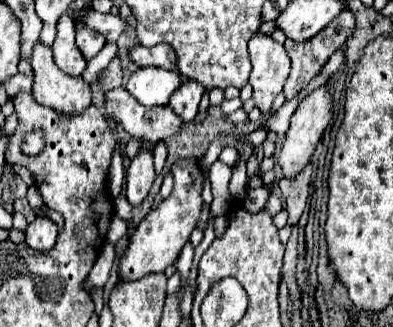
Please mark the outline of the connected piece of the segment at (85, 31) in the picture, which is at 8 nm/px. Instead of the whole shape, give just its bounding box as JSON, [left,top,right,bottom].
[76,21,106,59]

